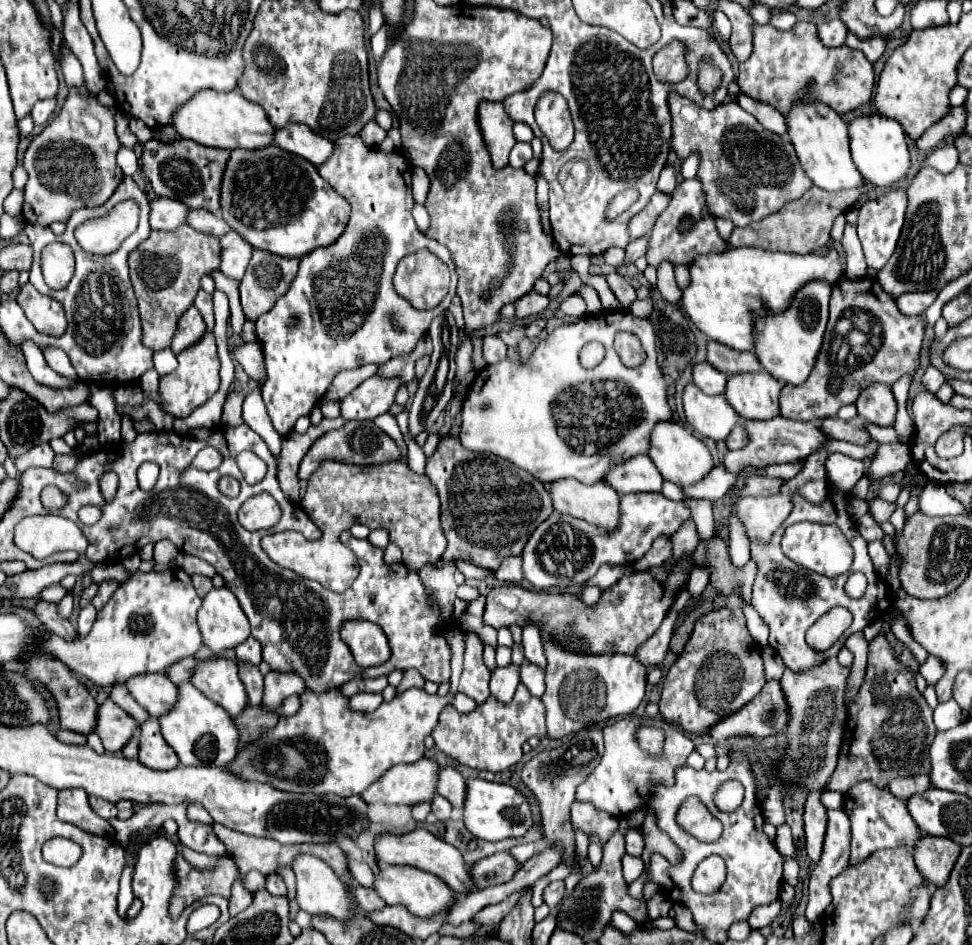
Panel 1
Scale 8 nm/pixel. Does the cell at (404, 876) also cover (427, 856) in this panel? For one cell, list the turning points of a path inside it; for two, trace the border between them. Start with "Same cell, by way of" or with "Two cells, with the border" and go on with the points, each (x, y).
Two cells, with the border (380, 865), (411, 866), (421, 869), (421, 871), (432, 873), (445, 881), (458, 897)

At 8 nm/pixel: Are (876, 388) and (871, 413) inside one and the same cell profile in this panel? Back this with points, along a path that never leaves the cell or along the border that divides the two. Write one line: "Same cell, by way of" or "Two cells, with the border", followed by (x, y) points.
Same cell, by way of (874, 406)

